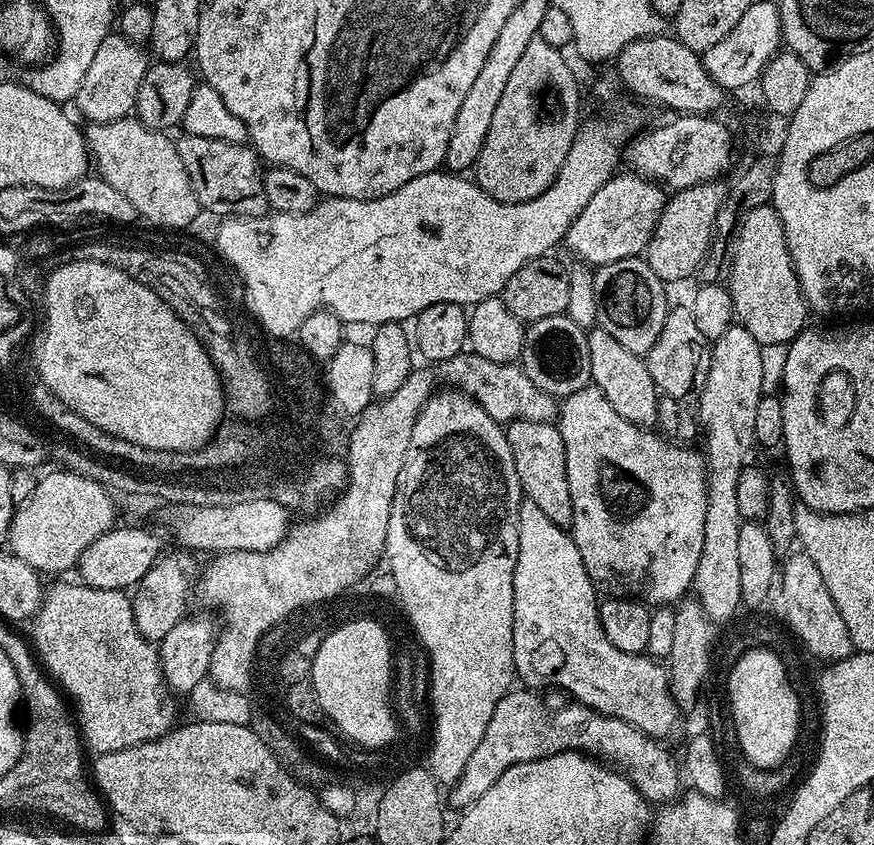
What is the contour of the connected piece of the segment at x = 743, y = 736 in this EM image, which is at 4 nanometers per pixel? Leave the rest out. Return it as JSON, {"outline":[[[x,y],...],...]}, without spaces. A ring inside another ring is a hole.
{"outline":[[[758,647],[745,653],[726,681],[738,752],[754,767],[777,768],[797,747],[796,735],[802,732],[800,700],[790,677],[775,651]]]}

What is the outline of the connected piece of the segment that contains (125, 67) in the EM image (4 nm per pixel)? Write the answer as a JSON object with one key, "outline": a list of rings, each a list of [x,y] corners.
{"outline":[[[109,34],[102,46],[98,46],[98,51],[90,62],[90,70],[86,70],[86,78],[82,78],[82,86],[74,101],[75,107],[80,107],[81,114],[85,116],[85,121],[105,124],[133,115],[138,86],[150,66],[150,59],[144,50],[141,45],[119,34]]]}

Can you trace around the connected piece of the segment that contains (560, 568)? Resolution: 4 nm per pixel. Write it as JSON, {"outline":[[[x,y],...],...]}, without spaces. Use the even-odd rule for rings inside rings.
{"outline":[[[527,498],[521,499],[520,513],[518,514],[518,562],[514,570],[514,630],[512,631],[512,649],[514,650],[514,666],[516,676],[524,679],[529,689],[541,690],[540,688],[561,688],[564,692],[569,692],[571,699],[578,704],[584,704],[587,708],[593,708],[596,712],[601,712],[607,716],[618,718],[622,722],[630,722],[638,730],[642,730],[647,736],[665,738],[676,728],[676,723],[680,720],[681,709],[678,707],[675,698],[672,696],[672,686],[670,683],[670,672],[664,668],[659,659],[647,654],[637,654],[634,652],[623,652],[606,638],[606,630],[602,630],[600,621],[600,605],[598,603],[598,593],[595,586],[590,582],[586,574],[586,566],[582,566],[582,554],[578,554],[578,546],[572,541],[571,535],[565,529],[559,528],[534,502]]]}

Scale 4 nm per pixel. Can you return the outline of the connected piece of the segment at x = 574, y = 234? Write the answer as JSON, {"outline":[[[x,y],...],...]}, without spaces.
{"outline":[[[617,174],[610,177],[600,187],[598,194],[594,194],[594,198],[590,198],[586,210],[582,210],[582,214],[578,214],[578,218],[574,218],[574,226],[570,226],[566,237],[566,245],[568,244],[569,250],[576,255],[577,261],[589,266],[599,266],[625,260],[631,256],[639,257],[648,247],[648,240],[652,237],[654,226],[658,222],[666,203],[666,192],[655,180],[646,180],[635,174],[627,175]]]}

